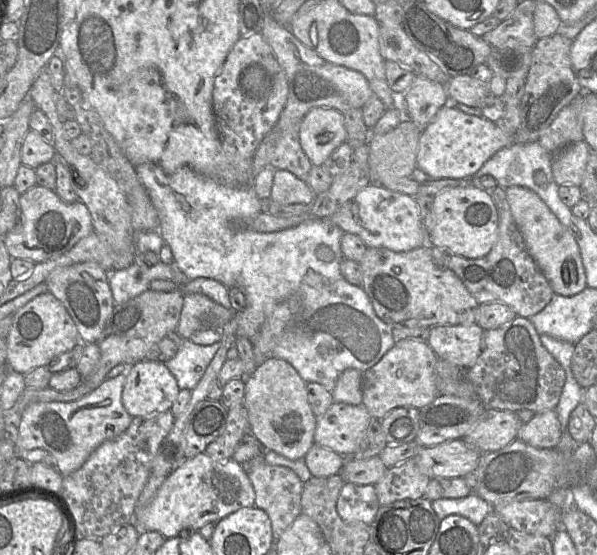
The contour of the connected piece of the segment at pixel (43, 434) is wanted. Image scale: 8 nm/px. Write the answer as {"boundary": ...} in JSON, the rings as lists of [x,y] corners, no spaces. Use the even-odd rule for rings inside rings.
{"boundary":[[[126,372],[123,374],[118,375],[117,377],[114,377],[113,379],[105,379],[99,387],[97,387],[95,390],[90,392],[88,395],[84,396],[83,398],[73,401],[73,402],[40,402],[40,403],[33,403],[30,404],[17,418],[18,419],[18,428],[19,428],[19,438],[16,444],[16,457],[18,457],[18,454],[20,453],[26,453],[28,451],[31,451],[33,449],[44,449],[49,454],[53,455],[58,463],[58,471],[59,473],[64,477],[66,475],[69,475],[70,473],[76,471],[79,469],[85,461],[88,459],[88,457],[91,455],[91,453],[103,442],[107,440],[111,440],[118,435],[120,435],[122,432],[124,432],[128,426],[130,425],[132,421],[132,417],[128,414],[128,412],[125,410],[123,404],[122,404],[122,391],[125,385],[126,381]]]}

